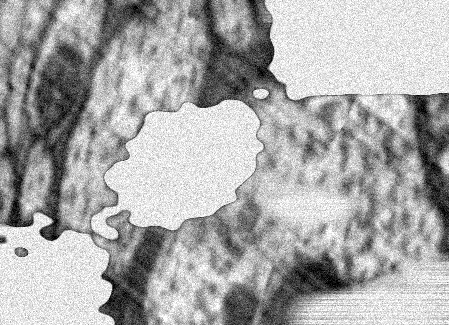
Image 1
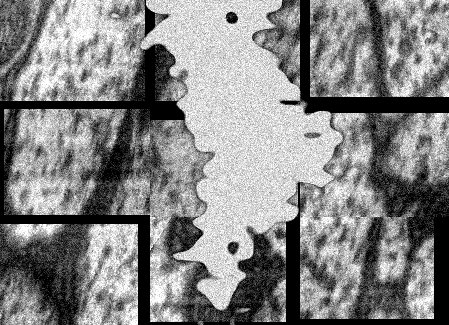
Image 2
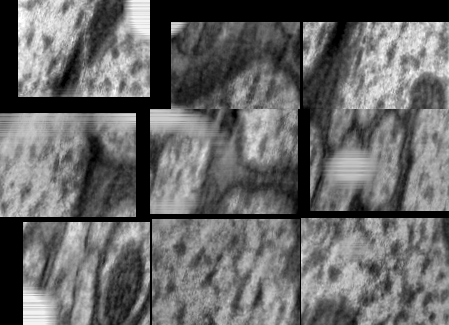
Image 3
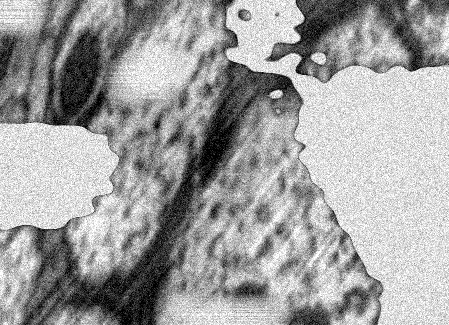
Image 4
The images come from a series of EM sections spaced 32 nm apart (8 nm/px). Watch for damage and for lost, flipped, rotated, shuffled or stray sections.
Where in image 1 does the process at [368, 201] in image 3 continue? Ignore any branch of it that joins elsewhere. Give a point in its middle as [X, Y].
[37, 180]

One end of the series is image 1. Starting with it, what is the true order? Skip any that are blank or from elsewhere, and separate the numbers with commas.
1, 2, 4, 3

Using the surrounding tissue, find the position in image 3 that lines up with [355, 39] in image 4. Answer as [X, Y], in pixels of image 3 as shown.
[252, 82]

